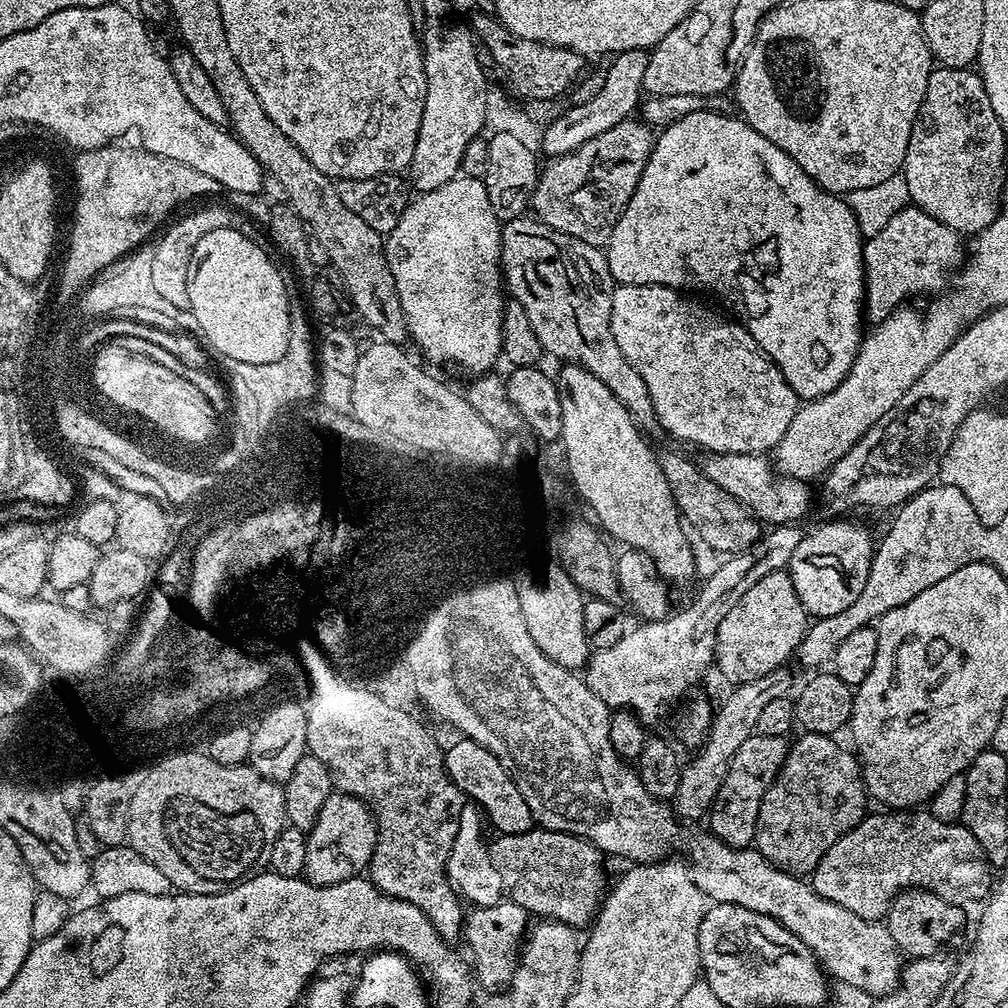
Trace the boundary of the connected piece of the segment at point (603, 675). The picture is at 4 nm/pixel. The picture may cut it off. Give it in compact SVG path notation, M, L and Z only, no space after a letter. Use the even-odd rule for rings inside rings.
M796 522L775 525L749 548L725 555L721 559L724 561L705 578L696 597L681 612L673 611L660 620L637 623L637 628L629 627L618 642L595 649L582 672L590 690L594 690L609 709L627 709L648 726L659 716L666 715L668 707L675 700L683 701L684 692L690 691L703 678L704 671L713 667L718 626L734 597L754 586L765 572L787 569L790 554L794 554L798 542L806 535L805 529L800 527Z

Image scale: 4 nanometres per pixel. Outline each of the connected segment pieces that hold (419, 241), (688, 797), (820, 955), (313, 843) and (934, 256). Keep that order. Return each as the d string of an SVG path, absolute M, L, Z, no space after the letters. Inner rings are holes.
M459 175L456 179L446 182L446 186L438 186L438 190L421 192L409 203L408 209L398 218L398 226L390 230L384 236L384 253L386 262L390 266L390 274L394 274L394 286L398 286L398 298L402 302L402 310L406 314L408 323L408 335L411 343L420 347L420 352L428 360L436 364L457 364L460 368L472 372L468 374L484 374L497 359L501 359L502 353L502 314L506 303L506 285L502 279L500 267L500 230L502 222L494 214L494 206L490 206L490 194L486 194L486 186L483 180L475 180L466 175Z
M786 666L776 668L769 674L754 678L753 681L731 687L732 692L723 700L720 708L717 707L713 715L708 734L697 751L699 753L681 767L678 790L674 797L674 811L681 821L696 820L700 815L701 819L711 809L725 778L729 762L746 738L755 733L763 707L771 699L788 696L791 693L792 674L788 669Z
M703 835L689 846L687 859L690 861L694 886L698 886L698 890L702 890L704 897L712 904L733 904L742 906L746 910L754 910L758 914L771 916L775 923L788 928L790 934L797 936L816 955L816 960L825 973L833 981L835 981L834 979L840 980L836 982L839 982L843 987L859 990L869 998L884 996L887 992L895 990L900 982L902 953L897 948L894 938L890 938L887 923L858 918L858 914L846 910L846 906L838 906L834 902L822 898L812 889L811 883L807 879L775 868L761 852L756 851L755 847L735 848L729 844L723 844L714 835Z
M333 790L317 812L313 826L307 829L306 856L303 875L313 884L337 884L361 875L372 861L376 845L376 824L368 805L356 796Z
M903 208L879 234L864 240L863 311L879 322L901 307L911 296L940 294L949 287L948 272L955 273L965 263L966 244L961 233L930 218L921 208Z

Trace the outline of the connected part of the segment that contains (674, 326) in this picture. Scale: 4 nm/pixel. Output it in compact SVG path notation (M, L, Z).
M616 284L612 289L612 333L622 354L642 374L654 402L660 428L684 444L697 444L705 453L755 452L775 449L794 418L798 398L778 370L754 342L744 325L691 300L683 291L661 284Z

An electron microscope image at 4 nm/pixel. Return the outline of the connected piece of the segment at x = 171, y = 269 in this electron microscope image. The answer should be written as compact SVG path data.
M223 203L212 204L209 208L200 208L197 212L182 217L181 220L175 220L173 219L163 229L164 237L155 241L156 264L152 264L152 280L156 280L156 288L160 288L160 296L164 296L164 300L172 300L172 304L184 304L184 300L188 297L188 277L194 267L196 247L210 230L219 228L238 230L238 234L250 238L250 242L254 242L263 249L267 249L270 244L270 237L261 225L251 217Z

